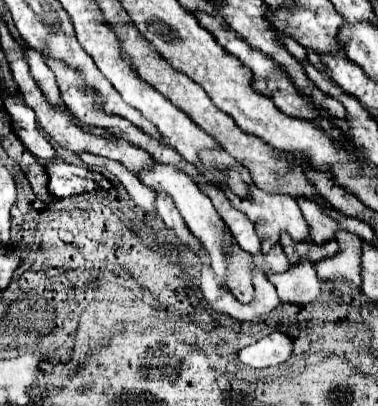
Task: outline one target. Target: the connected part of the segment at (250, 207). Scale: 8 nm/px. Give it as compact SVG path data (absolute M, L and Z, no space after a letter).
M251 183L251 199L239 199L237 195L227 195L227 197L231 199L235 209L245 213L253 221L255 231L257 231L257 235L261 239L261 251L263 253L267 253L273 245L277 245L283 233L291 235L293 241L311 241L309 225L307 225L301 209L299 209L295 197L291 197L291 195L271 195L271 193L259 191L253 183Z

